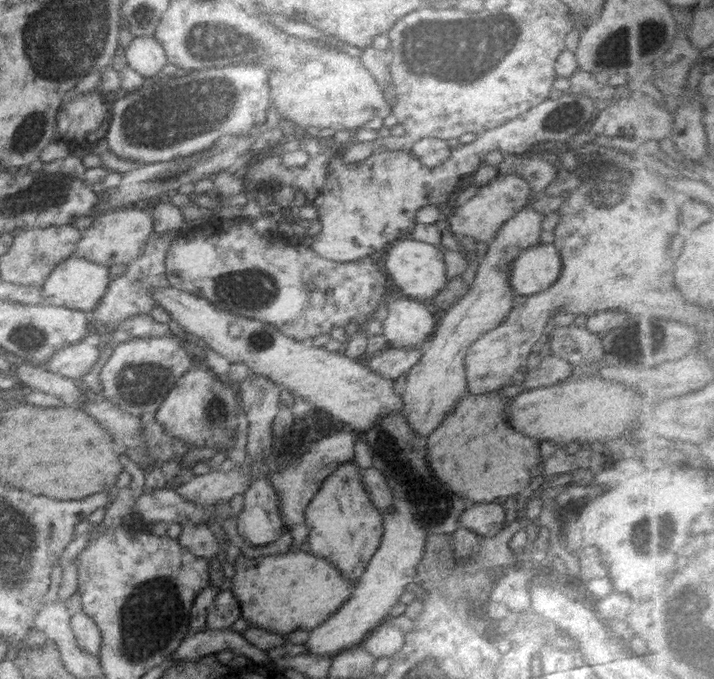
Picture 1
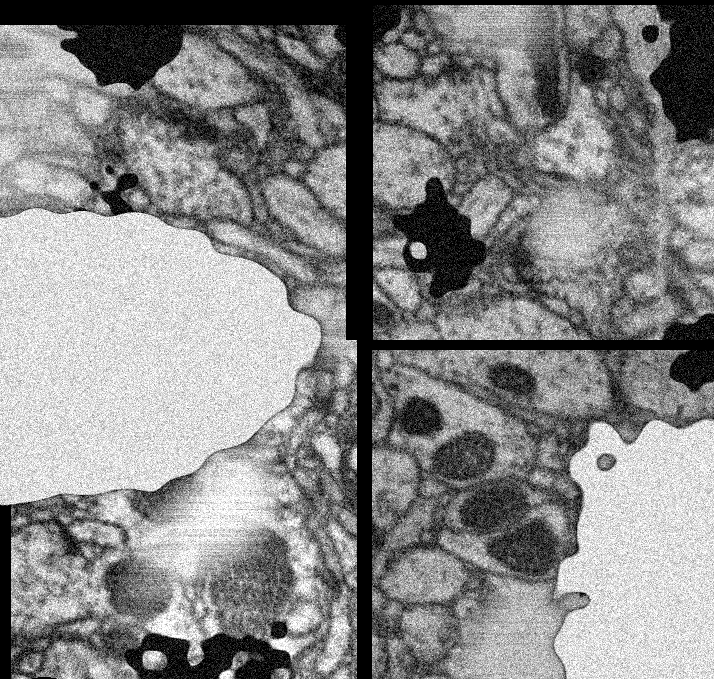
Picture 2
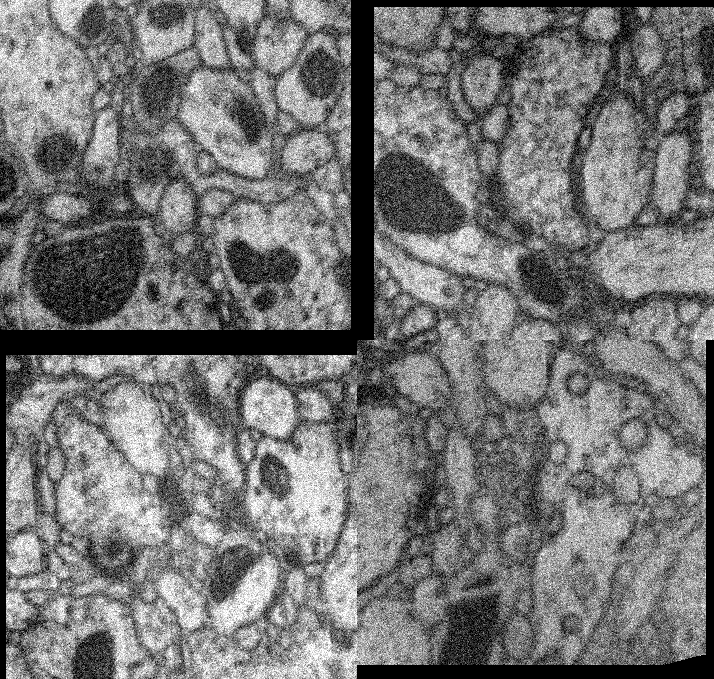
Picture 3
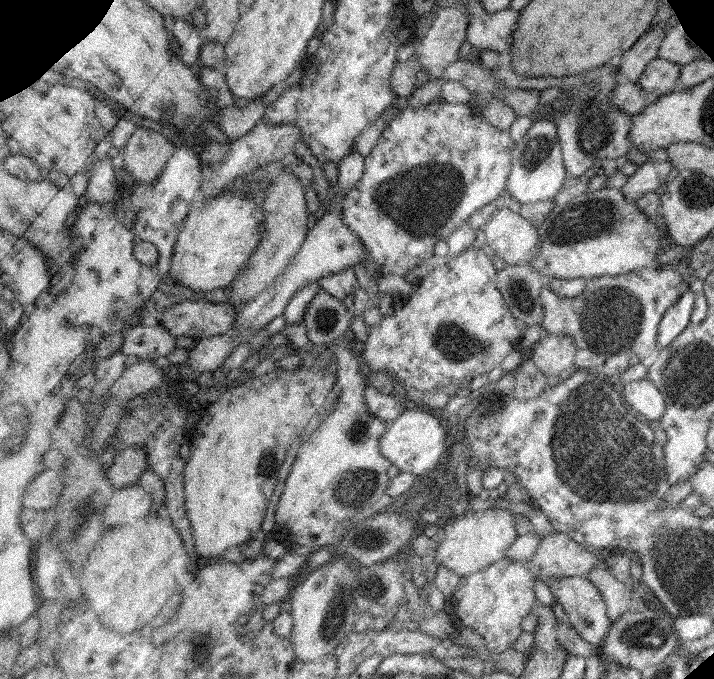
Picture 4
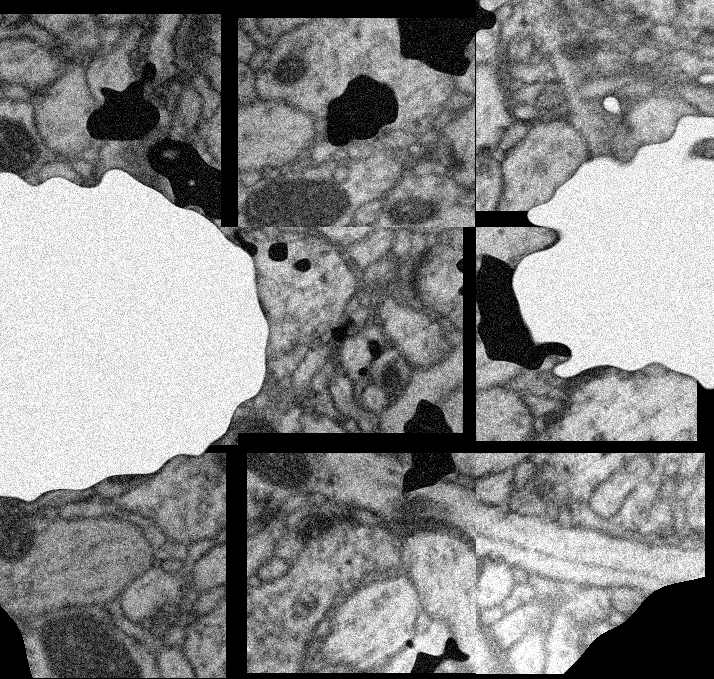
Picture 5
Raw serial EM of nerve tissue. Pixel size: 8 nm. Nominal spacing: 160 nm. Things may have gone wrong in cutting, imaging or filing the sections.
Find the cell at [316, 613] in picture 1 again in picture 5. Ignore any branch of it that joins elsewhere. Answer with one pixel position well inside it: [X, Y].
[374, 624]

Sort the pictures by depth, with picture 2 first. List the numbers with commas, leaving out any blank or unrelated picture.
2, 4, 3, 5, 1

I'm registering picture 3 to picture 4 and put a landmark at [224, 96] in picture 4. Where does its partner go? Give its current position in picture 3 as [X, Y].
[624, 229]

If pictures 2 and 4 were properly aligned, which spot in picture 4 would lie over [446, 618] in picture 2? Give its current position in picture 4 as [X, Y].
[475, 593]

